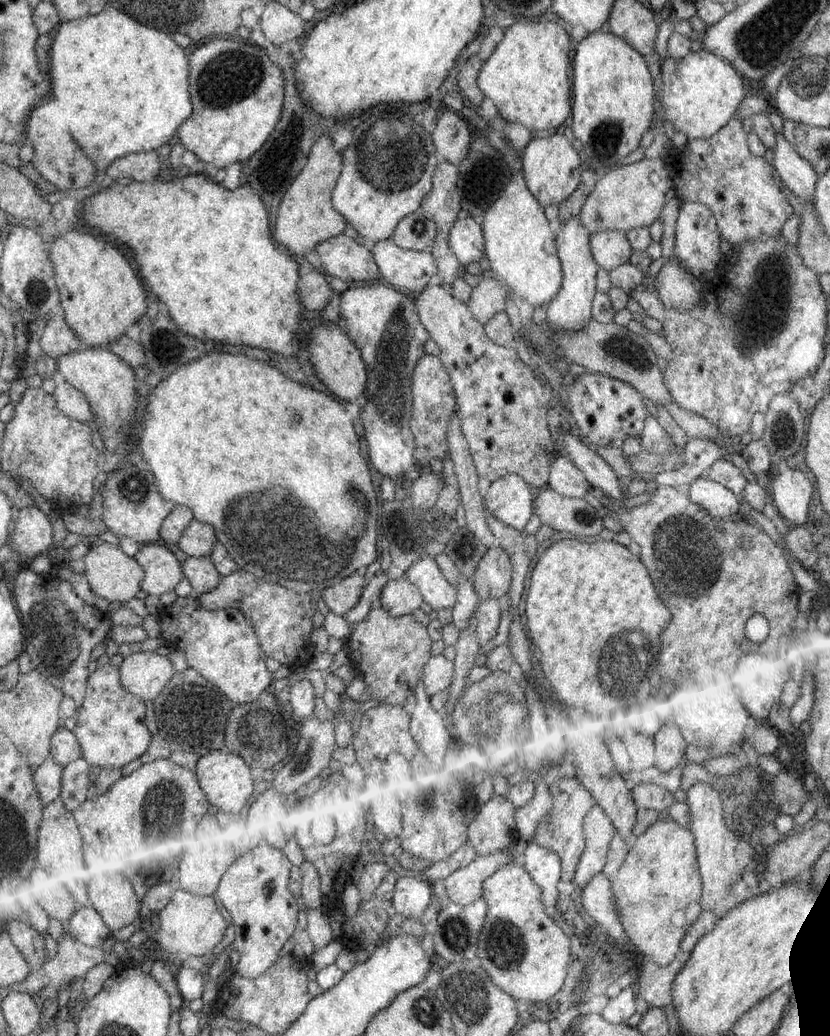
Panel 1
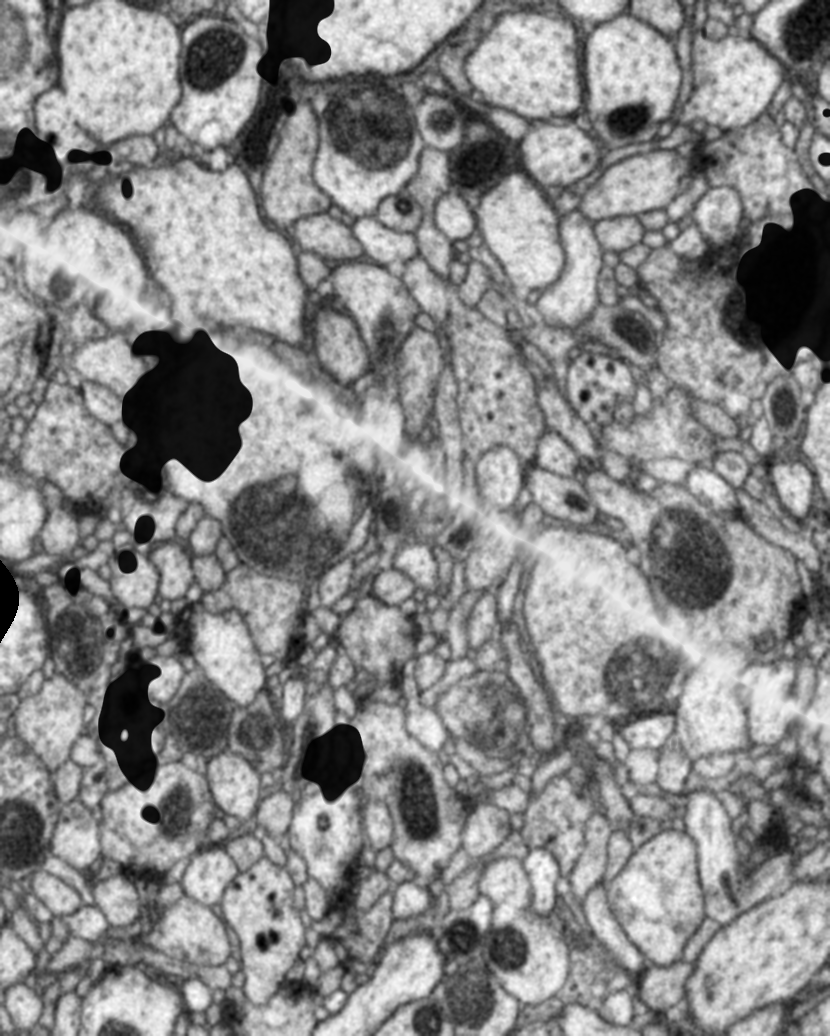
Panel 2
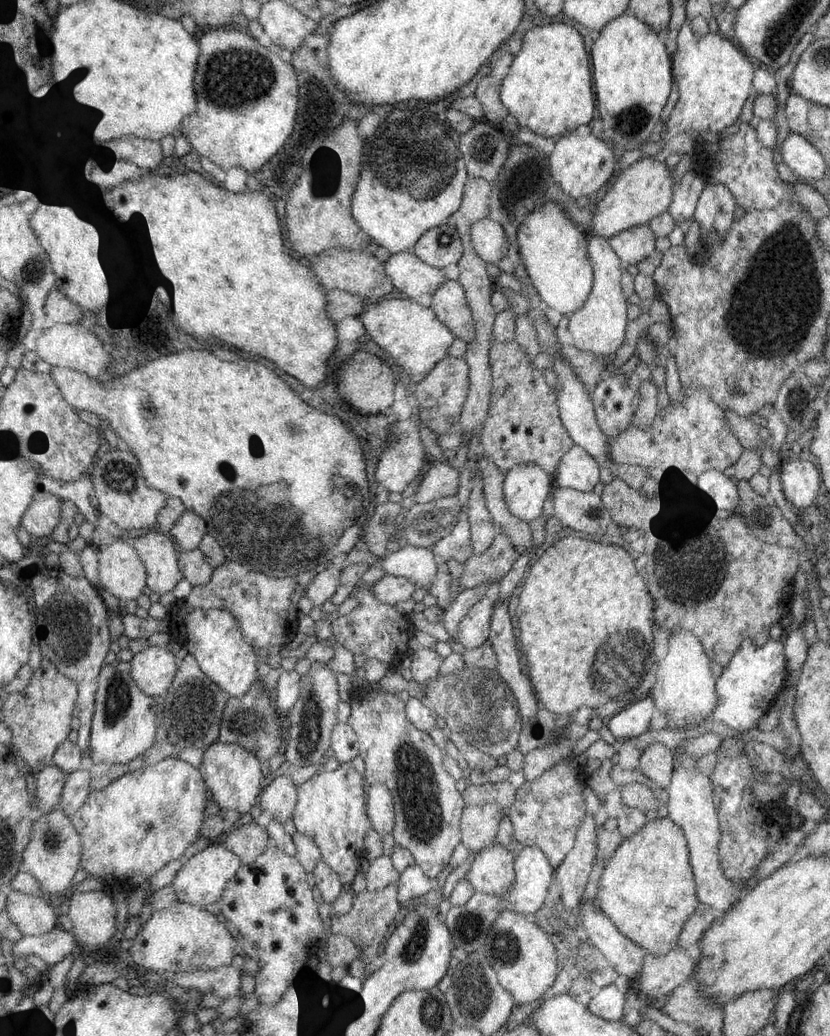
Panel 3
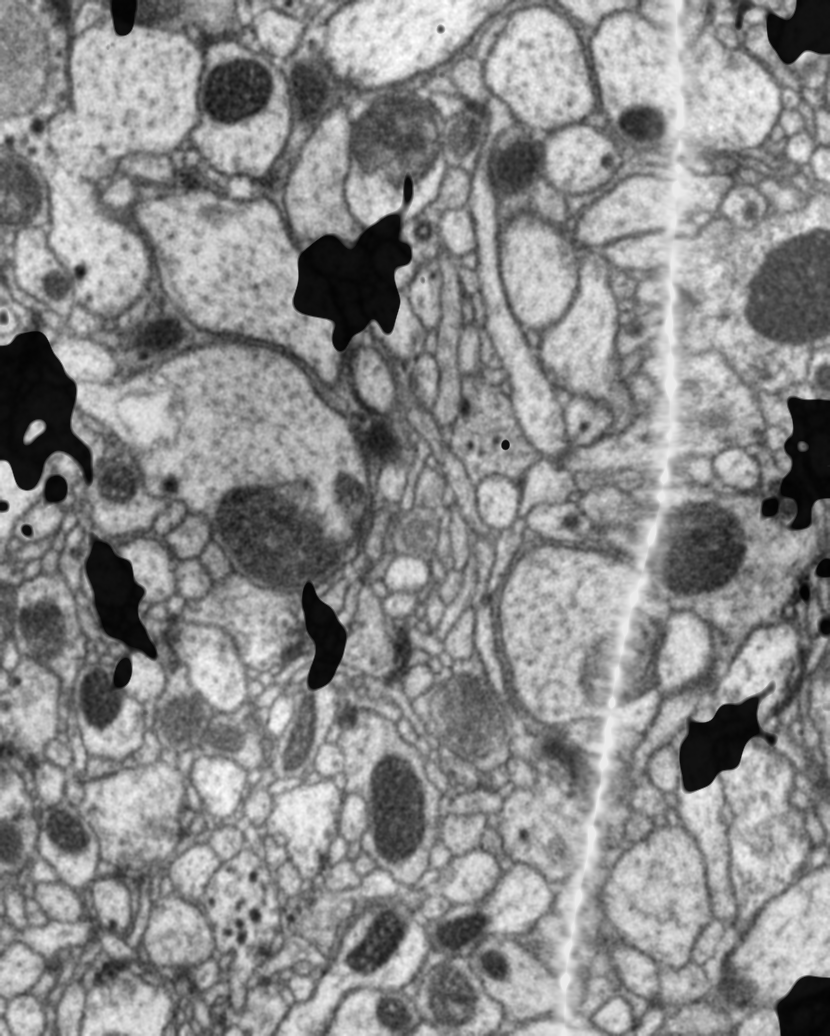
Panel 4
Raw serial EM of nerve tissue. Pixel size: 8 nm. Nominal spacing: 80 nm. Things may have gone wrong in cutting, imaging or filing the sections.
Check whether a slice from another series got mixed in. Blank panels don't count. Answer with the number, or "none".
none

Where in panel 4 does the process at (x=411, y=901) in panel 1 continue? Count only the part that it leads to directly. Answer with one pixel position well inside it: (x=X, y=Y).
(x=379, y=884)

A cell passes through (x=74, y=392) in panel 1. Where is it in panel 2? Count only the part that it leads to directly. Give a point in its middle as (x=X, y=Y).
(x=106, y=406)

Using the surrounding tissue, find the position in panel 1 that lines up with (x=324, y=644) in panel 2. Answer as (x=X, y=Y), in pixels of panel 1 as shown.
(x=336, y=650)

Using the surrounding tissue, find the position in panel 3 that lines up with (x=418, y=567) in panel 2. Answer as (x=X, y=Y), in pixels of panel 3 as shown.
(x=415, y=572)

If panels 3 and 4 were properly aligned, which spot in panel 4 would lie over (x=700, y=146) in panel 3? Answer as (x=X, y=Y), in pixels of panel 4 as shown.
(x=724, y=155)

